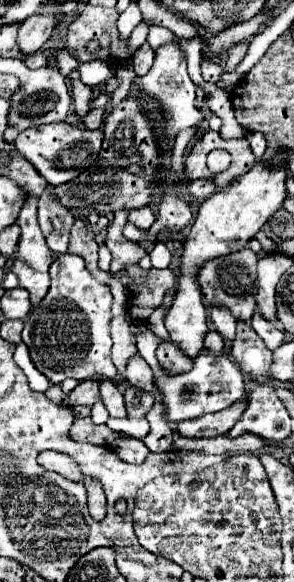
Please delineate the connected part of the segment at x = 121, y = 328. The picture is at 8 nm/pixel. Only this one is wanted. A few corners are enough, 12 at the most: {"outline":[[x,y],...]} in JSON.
{"outline":[[128,317],[110,322],[111,357],[118,375],[126,379],[126,365],[138,353],[128,329]]}

